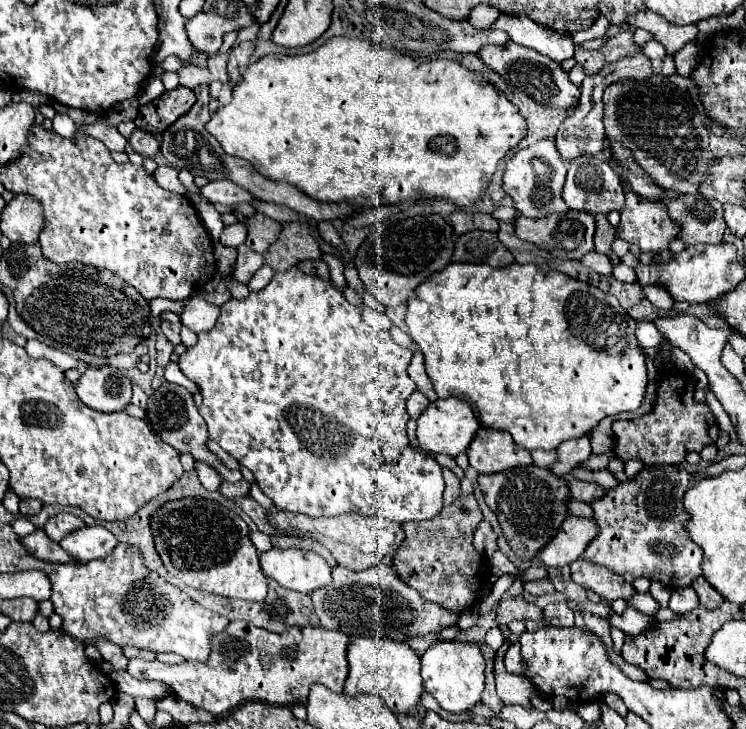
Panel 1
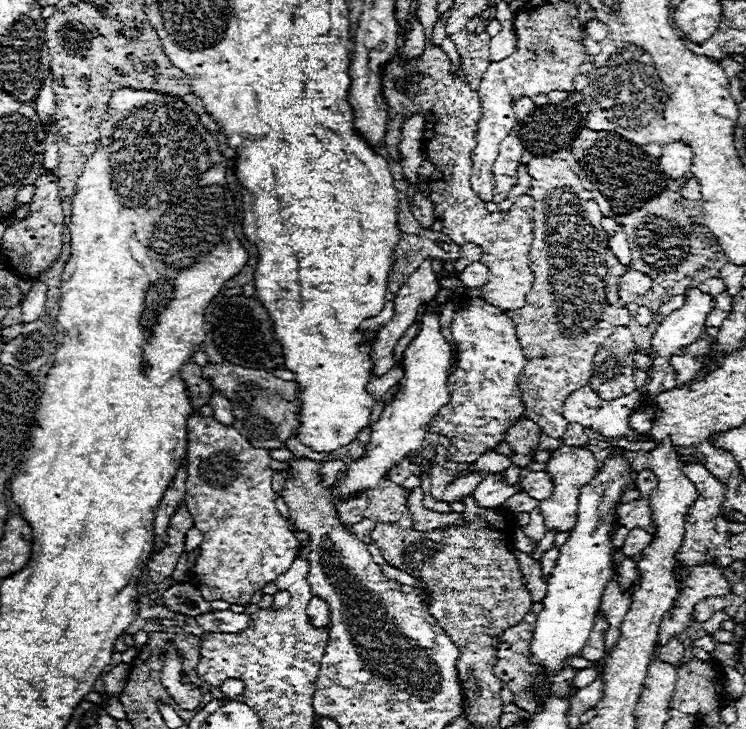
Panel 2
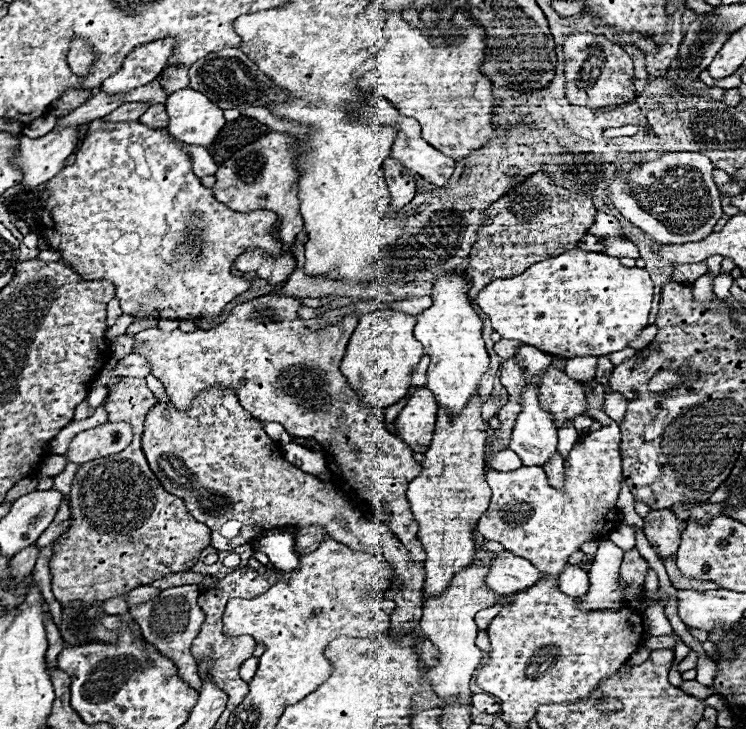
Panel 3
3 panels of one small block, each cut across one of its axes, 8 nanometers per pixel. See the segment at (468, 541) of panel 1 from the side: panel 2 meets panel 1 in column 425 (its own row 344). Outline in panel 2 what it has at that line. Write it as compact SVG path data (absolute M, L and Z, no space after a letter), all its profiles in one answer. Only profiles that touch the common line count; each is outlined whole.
M552 156L532 158L526 164L528 174L536 180L536 186L528 192L534 198L534 244L532 244L532 272L534 284L526 296L526 304L518 310L508 310L506 314L516 322L516 334L520 346L524 348L528 364L524 372L518 376L518 388L522 390L522 402L526 406L526 414L532 422L540 426L540 430L552 438L562 438L568 428L568 422L562 416L564 398L590 382L592 376L592 358L598 346L614 332L616 326L626 326L630 314L626 308L618 304L616 282L626 274L626 266L618 262L618 258L608 248L606 232L602 230L602 214L598 204L592 198L590 190L582 188L582 182L572 172L566 160L558 160Z

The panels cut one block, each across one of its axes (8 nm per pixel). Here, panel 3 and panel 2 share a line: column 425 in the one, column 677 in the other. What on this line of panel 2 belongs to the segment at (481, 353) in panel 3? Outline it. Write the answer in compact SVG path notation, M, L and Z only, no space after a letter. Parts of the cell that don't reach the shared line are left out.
M692 288L686 292L686 304L664 316L662 322L658 324L654 336L652 336L652 352L650 352L650 358L652 358L652 364L654 368L648 372L648 382L646 386L642 388L644 392L650 392L650 394L660 394L660 392L666 392L666 390L672 390L676 388L676 382L674 382L674 370L670 368L670 356L672 354L678 354L684 346L696 342L702 334L704 334L704 318L708 316L708 312L712 310L712 296L710 294L702 294L698 288Z

